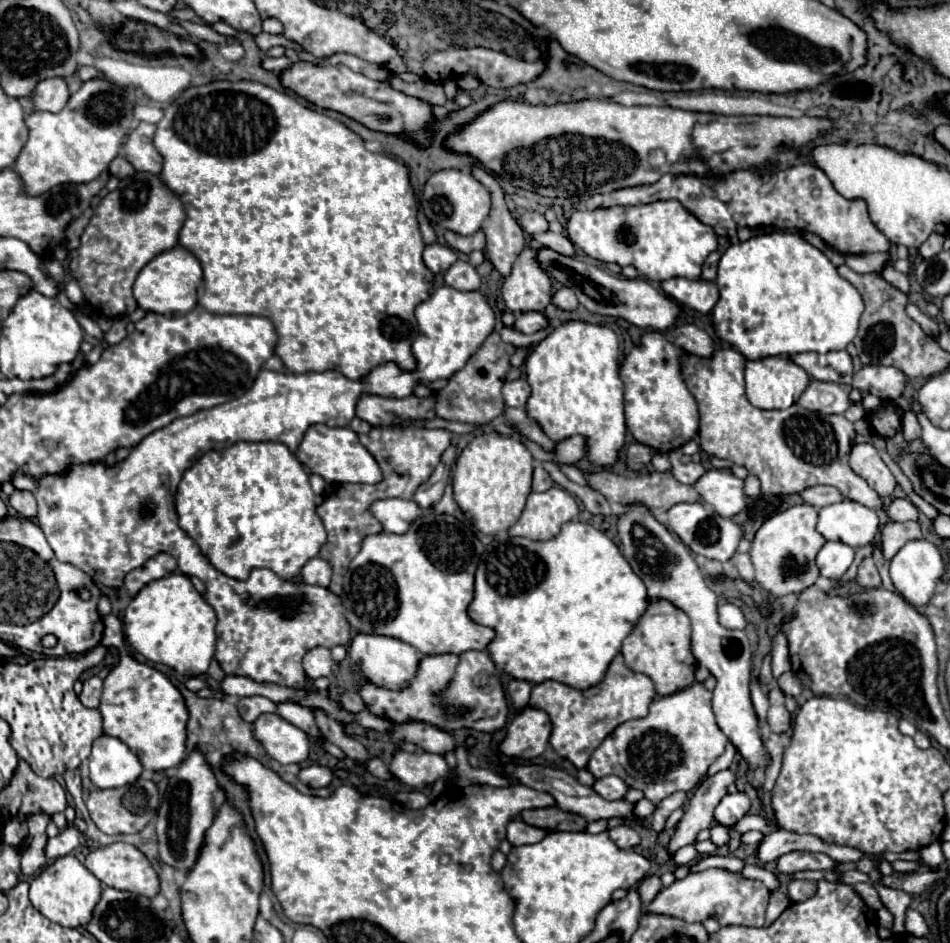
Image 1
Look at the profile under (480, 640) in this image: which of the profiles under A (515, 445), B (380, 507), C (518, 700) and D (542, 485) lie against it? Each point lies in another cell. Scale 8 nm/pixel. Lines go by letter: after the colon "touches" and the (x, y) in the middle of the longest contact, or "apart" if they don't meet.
A: touches (472, 527)
B: touches (407, 530)
C: apart
D: apart

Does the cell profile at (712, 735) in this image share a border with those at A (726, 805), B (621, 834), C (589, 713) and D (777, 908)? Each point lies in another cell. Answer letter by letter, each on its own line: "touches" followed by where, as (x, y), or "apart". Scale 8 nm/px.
A: apart
B: apart
C: touches (616, 727)
D: apart

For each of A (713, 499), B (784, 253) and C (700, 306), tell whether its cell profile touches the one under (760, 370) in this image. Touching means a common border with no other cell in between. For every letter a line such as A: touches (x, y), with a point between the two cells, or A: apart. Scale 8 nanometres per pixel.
A: apart
B: touches (768, 357)
C: apart

